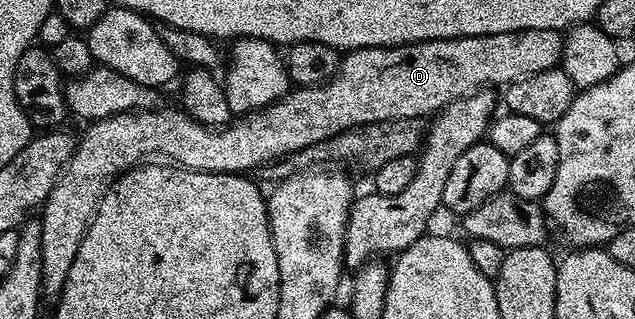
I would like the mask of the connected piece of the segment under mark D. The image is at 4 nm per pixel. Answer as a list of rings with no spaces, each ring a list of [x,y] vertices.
[[[520,30],[505,34],[466,36],[415,42],[409,46],[375,46],[349,50],[341,57],[340,69],[323,86],[301,86],[289,89],[274,104],[265,110],[237,117],[226,126],[213,128],[196,122],[183,109],[138,110],[130,114],[115,114],[97,122],[85,125],[84,135],[79,135],[76,151],[64,167],[60,179],[54,184],[50,196],[44,201],[39,215],[42,224],[42,290],[45,295],[58,296],[64,290],[70,264],[78,256],[84,234],[92,215],[102,197],[102,191],[125,170],[141,165],[147,154],[157,154],[157,159],[183,166],[186,170],[205,170],[211,174],[235,174],[252,172],[255,166],[267,167],[277,160],[295,156],[307,146],[317,146],[336,134],[355,130],[358,126],[369,126],[371,122],[385,122],[399,118],[423,118],[435,115],[465,94],[473,94],[485,88],[504,88],[509,82],[517,82],[531,74],[546,72],[559,67],[564,34],[558,30]]]

